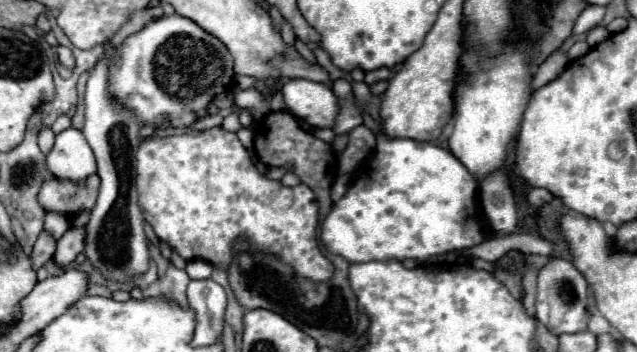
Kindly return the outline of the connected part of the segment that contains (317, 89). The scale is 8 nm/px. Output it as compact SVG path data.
M292 78L282 86L282 96L286 108L296 118L306 120L314 128L332 128L334 116L338 114L338 102L328 84Z

